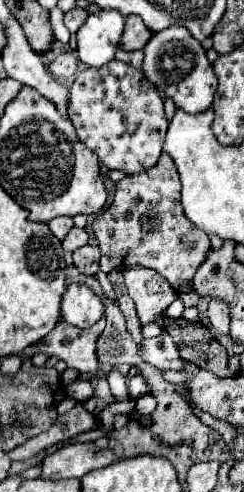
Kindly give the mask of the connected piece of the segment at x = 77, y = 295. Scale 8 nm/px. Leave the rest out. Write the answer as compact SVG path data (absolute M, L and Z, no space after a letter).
M72 283L62 297L62 319L74 327L92 327L104 317L104 301L84 283Z

